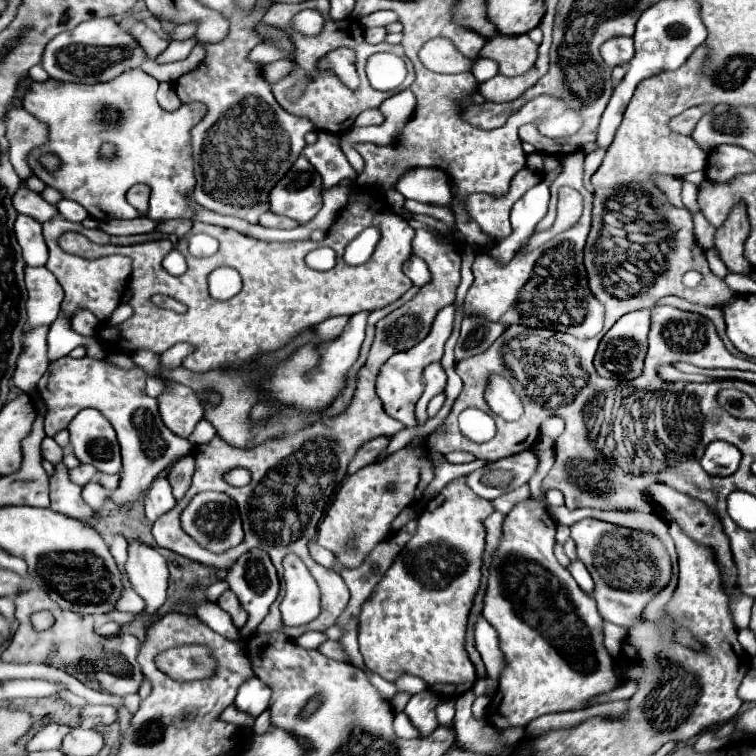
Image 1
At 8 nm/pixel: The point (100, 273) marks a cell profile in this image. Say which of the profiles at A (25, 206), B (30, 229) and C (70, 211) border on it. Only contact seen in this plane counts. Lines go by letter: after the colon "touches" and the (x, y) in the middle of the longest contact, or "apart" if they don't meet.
A: touches (50, 218)
B: touches (47, 249)
C: touches (67, 220)

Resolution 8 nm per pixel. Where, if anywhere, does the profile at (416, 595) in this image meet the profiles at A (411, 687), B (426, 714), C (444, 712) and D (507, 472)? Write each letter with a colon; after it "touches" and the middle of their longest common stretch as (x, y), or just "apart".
A: touches (414, 676)
B: touches (434, 691)
C: touches (447, 697)
D: touches (474, 491)

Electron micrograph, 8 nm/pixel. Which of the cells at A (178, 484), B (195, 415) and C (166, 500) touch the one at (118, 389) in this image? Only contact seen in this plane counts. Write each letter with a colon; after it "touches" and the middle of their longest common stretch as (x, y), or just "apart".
A: touches (177, 459)
B: touches (164, 422)
C: touches (149, 486)

